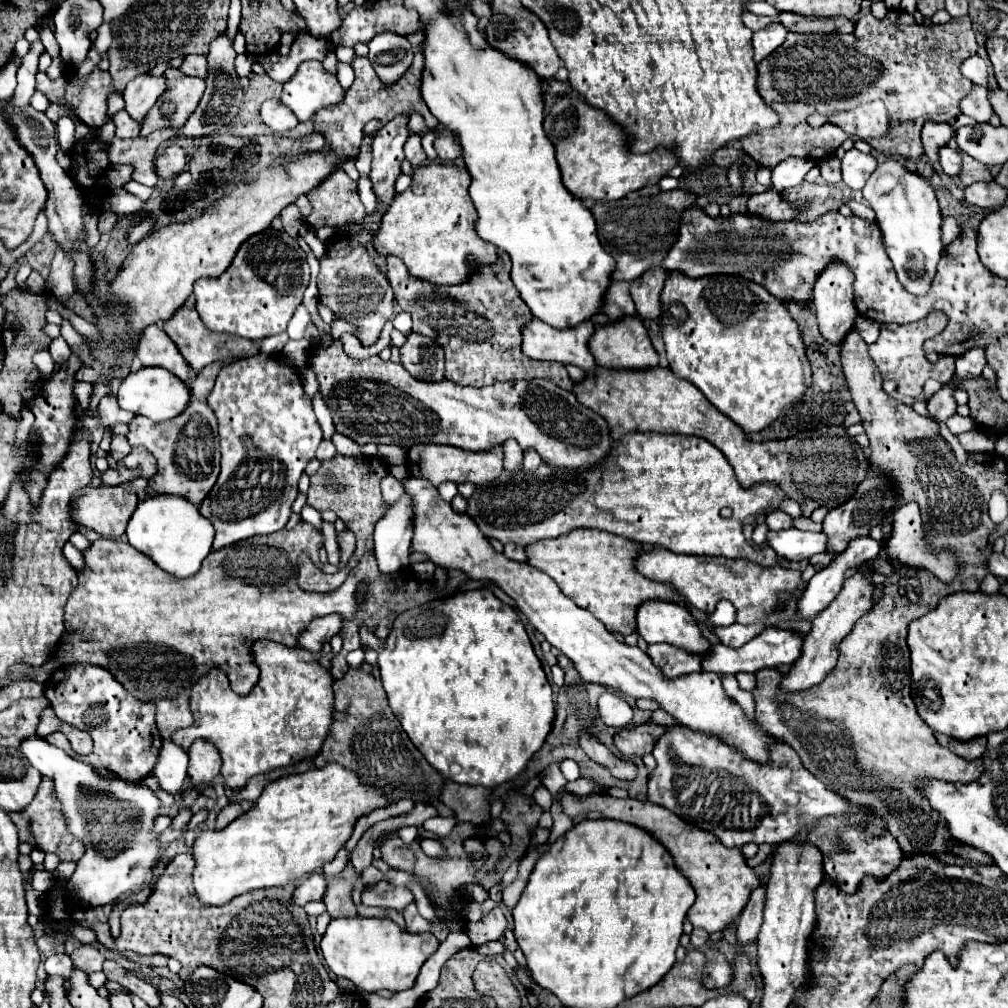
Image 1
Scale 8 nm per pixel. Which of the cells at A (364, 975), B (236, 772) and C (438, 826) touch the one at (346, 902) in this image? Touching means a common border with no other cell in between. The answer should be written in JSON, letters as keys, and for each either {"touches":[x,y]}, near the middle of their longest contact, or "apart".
{"A":{"touches":[344,916]},"B":"apart","C":"apart"}

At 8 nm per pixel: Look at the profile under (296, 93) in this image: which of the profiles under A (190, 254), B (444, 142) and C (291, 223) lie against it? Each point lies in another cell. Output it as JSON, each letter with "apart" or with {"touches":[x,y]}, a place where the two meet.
{"A":{"touches":[330,105]},"B":"apart","C":"apart"}

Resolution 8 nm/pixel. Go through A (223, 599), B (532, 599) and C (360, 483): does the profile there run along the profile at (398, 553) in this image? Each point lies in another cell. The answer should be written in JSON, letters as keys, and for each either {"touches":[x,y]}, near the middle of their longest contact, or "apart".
{"A":{"touches":[384,573]},"B":{"touches":[412,519]},"C":{"touches":[374,527]}}

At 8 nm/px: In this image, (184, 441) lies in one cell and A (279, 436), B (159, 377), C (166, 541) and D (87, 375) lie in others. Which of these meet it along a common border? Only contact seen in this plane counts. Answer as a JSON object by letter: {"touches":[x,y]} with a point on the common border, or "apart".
{"A":{"touches":[220,448]},"B":{"touches":[168,419]},"C":{"touches":[180,496]},"D":"apart"}

